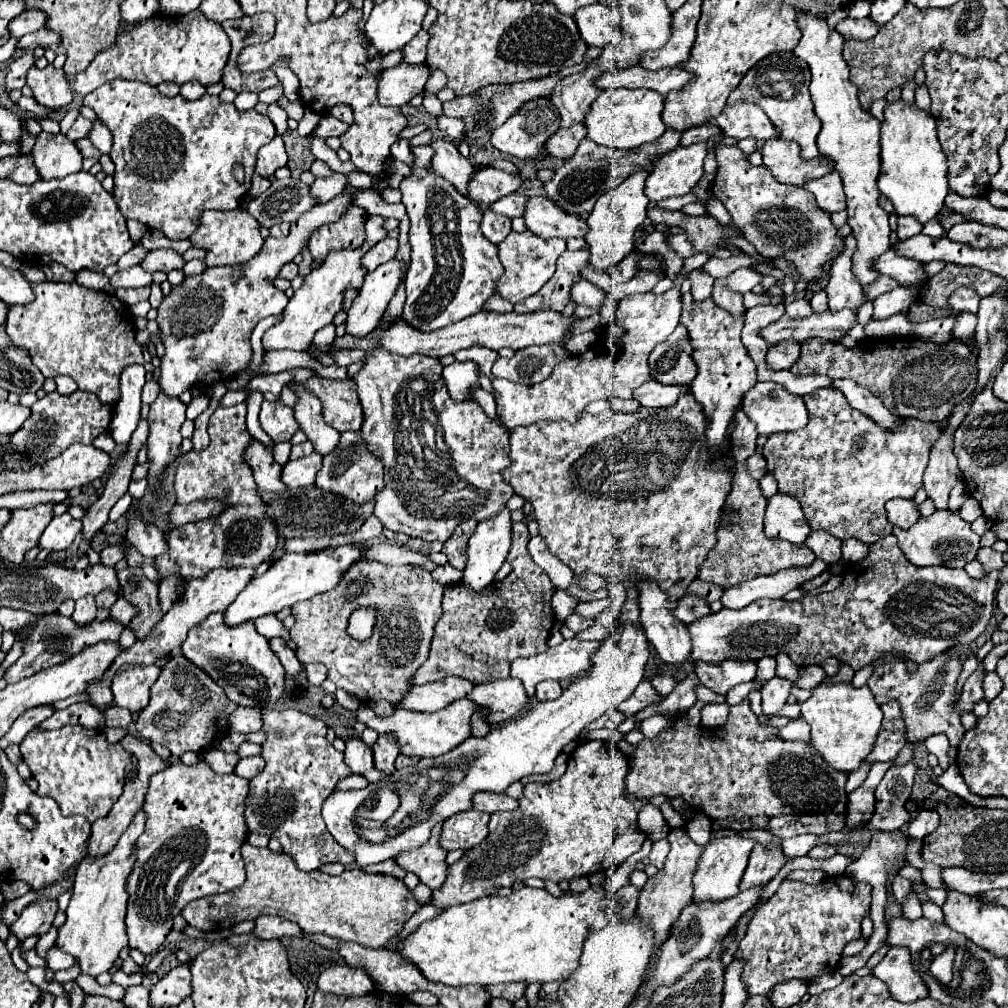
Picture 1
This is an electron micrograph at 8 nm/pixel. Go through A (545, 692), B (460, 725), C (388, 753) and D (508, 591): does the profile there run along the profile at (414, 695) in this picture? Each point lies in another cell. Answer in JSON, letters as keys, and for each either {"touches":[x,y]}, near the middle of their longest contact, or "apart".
{"A":"apart","B":{"touches":[431,711]},"C":"apart","D":{"touches":[443,678]}}

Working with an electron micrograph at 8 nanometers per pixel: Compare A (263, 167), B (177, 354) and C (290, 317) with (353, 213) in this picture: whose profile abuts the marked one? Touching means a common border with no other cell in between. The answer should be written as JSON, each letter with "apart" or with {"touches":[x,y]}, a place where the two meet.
{"A":"apart","B":{"touches":[327,224]},"C":{"touches":[350,248]}}

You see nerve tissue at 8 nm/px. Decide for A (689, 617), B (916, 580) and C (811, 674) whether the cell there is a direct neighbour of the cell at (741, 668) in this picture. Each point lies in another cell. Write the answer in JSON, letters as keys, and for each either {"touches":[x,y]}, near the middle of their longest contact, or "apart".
{"A":"apart","B":{"touches":[723,660]},"C":"apart"}

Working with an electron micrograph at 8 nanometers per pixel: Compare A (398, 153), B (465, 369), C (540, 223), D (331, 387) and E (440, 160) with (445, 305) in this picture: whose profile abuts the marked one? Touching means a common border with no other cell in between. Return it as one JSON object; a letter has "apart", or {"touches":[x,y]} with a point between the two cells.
{"A":{"touches":[411,155]},"B":"apart","C":"apart","D":"apart","E":{"touches":[444,176]}}

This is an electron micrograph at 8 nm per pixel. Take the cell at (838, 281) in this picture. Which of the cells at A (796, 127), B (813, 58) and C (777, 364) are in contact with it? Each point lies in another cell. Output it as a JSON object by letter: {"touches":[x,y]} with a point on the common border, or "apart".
{"A":"apart","B":{"touches":[852,260]},"C":"apart"}

